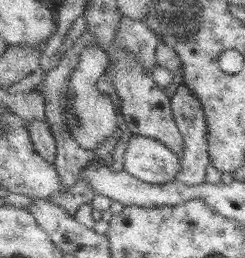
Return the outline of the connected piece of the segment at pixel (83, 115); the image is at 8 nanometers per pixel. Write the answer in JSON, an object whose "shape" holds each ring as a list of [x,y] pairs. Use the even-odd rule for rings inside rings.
{"shape":[[[89,47],[84,50],[79,63],[72,74],[71,87],[75,91],[75,98],[72,102],[73,108],[68,109],[67,118],[73,136],[81,146],[89,150],[100,149],[104,143],[114,137],[119,128],[118,115],[112,99],[102,89],[98,89],[100,77],[104,77],[108,72],[111,59],[105,48]]]}

